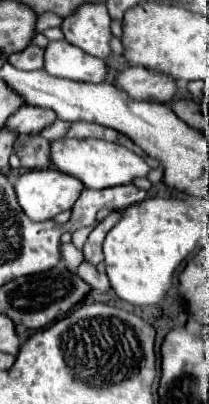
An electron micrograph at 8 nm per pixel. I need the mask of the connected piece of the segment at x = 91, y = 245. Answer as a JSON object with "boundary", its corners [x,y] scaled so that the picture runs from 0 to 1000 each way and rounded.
{"boundary":[[[536,525],[517,540],[498,540],[421,584],[411,604],[402,604],[402,639],[421,653],[469,653],[488,644],[488,594],[507,584],[507,574],[574,545],[574,525]]]}

